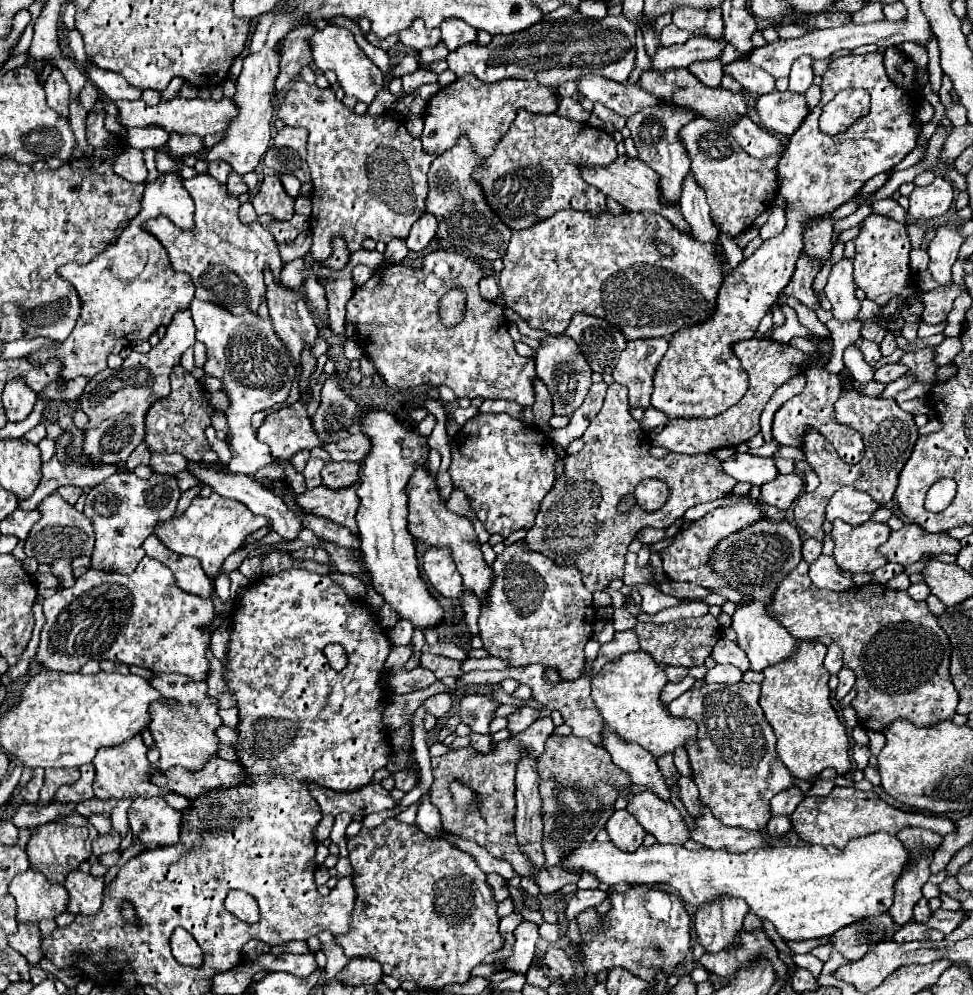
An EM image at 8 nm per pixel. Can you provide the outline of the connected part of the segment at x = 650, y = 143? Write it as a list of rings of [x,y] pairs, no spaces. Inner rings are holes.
[[[650,108],[650,110],[640,110],[638,114],[634,114],[626,120],[626,126],[632,130],[632,138],[636,142],[638,158],[662,176],[660,188],[662,188],[664,200],[678,200],[682,180],[684,180],[686,172],[690,170],[688,152],[686,152],[686,148],[682,148],[682,140],[678,134],[680,134],[680,128],[692,118],[694,118],[694,114],[690,114],[690,112],[668,112],[668,110]]]

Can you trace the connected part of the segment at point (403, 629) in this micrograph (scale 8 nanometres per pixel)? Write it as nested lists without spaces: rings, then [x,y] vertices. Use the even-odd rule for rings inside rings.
[[[398,620],[396,626],[392,630],[388,630],[388,638],[394,646],[400,646],[400,644],[410,644],[410,638],[412,638],[412,624],[408,620]]]

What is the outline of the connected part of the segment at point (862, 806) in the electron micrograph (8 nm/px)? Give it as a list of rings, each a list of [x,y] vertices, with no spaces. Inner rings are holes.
[[[836,786],[828,796],[808,796],[804,798],[798,808],[794,810],[792,826],[798,832],[798,836],[810,844],[822,844],[822,846],[836,846],[844,848],[852,838],[862,838],[868,834],[876,832],[888,832],[896,836],[904,828],[926,828],[932,830],[940,836],[954,834],[956,824],[944,816],[932,816],[932,814],[922,814],[922,812],[902,812],[890,804],[886,804],[882,798],[878,798],[872,790],[862,792],[856,788],[842,788]]]

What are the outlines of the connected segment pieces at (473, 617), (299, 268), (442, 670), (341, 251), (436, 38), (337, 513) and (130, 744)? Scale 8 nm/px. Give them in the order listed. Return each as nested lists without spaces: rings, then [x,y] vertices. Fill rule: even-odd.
[[[464,590],[462,596],[460,596],[460,600],[462,600],[462,608],[464,608],[464,612],[466,612],[468,628],[470,628],[472,636],[474,636],[474,634],[478,634],[476,620],[478,620],[478,614],[480,614],[480,602],[478,602],[478,598],[472,594],[472,590]]]
[[[302,258],[284,264],[284,268],[282,268],[282,282],[286,286],[296,286],[298,288],[304,278],[306,276],[304,276],[304,260]]]
[[[422,652],[420,664],[424,668],[430,668],[436,674],[438,680],[444,678],[444,676],[454,676],[456,680],[460,680],[462,674],[464,674],[462,668],[460,668],[462,664],[458,660],[452,660],[452,658],[446,658],[446,656],[438,656],[438,654],[424,654]]]
[[[334,236],[334,238],[332,238],[332,254],[330,254],[326,260],[322,260],[320,266],[322,266],[322,268],[330,268],[330,270],[334,270],[334,272],[340,272],[340,270],[346,268],[348,260],[350,260],[350,252],[346,250],[344,238],[342,238],[342,236]]]
[[[414,20],[414,24],[400,32],[400,42],[414,52],[420,52],[424,48],[432,48],[440,42],[440,30],[438,28],[426,28],[422,20]]]
[[[358,482],[344,488],[336,488],[336,490],[322,484],[314,490],[306,490],[296,500],[304,508],[304,512],[324,516],[336,524],[346,526],[350,532],[358,534],[354,516],[360,508],[360,498],[356,490],[358,490]]]
[[[134,736],[134,740],[128,740],[126,744],[120,744],[118,748],[100,748],[96,758],[92,760],[94,762],[94,768],[96,768],[96,780],[94,780],[94,794],[96,798],[100,800],[110,800],[110,798],[116,798],[116,800],[122,800],[122,798],[150,798],[150,796],[166,796],[170,794],[168,790],[164,788],[158,788],[156,784],[152,784],[152,774],[158,772],[146,758],[148,754],[148,748],[146,744],[142,742],[142,736]],[[132,770],[150,770],[148,774],[132,774]]]

